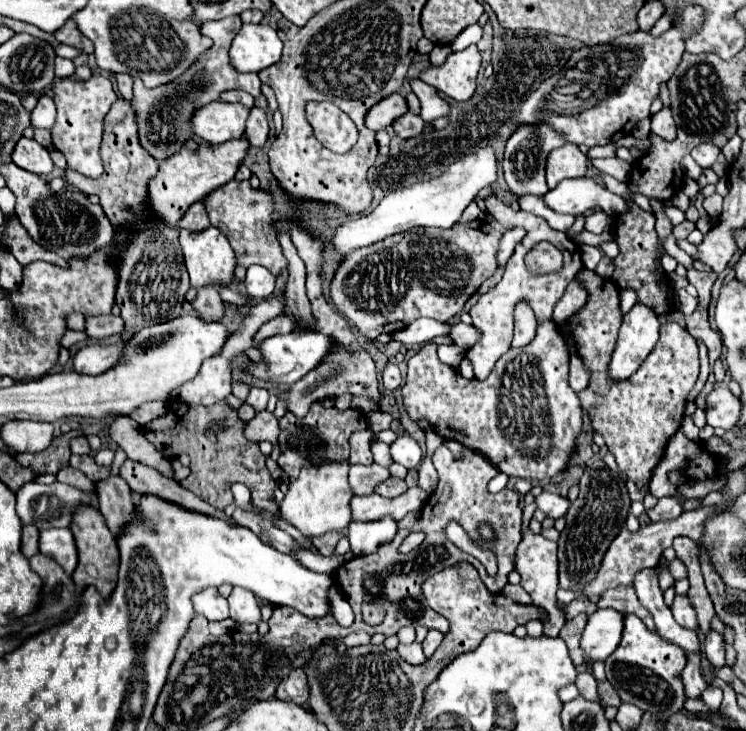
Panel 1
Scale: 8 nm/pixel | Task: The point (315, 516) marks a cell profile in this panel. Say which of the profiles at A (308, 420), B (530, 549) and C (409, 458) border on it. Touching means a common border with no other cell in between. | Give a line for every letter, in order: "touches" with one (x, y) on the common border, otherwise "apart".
A: touches (317, 465)
B: apart
C: apart

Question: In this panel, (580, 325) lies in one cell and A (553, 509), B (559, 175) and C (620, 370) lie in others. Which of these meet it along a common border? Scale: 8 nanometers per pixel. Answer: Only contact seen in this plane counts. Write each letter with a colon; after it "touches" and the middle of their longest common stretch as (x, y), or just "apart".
A: apart
B: apart
C: touches (614, 348)

